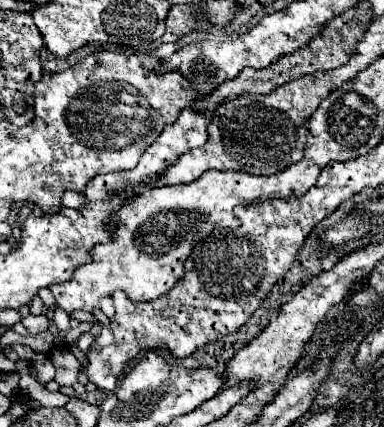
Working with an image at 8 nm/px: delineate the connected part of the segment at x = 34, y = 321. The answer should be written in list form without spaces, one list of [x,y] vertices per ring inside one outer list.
[[[28,315],[21,320],[21,323],[28,330],[29,334],[35,335],[40,332],[48,330],[49,320],[46,316],[40,315]]]

